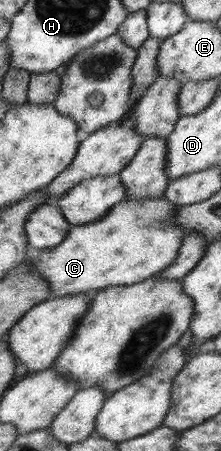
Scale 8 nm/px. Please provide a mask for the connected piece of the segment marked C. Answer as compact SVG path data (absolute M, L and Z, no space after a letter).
M162 198L126 199L115 204L106 216L90 224L72 225L64 242L33 258L29 266L37 270L49 284L50 297L69 294L95 293L112 286L124 286L142 282L164 270L177 256L186 231L176 223L178 204Z

